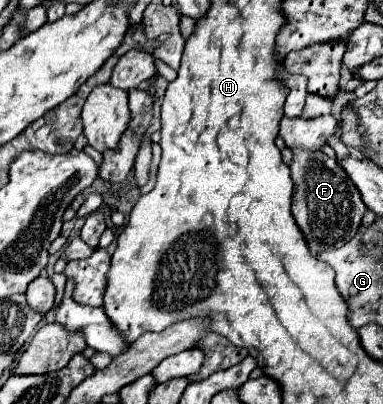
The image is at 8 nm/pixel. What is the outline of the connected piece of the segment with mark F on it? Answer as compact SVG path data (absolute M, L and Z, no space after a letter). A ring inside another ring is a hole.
M298 148L292 152L294 152L294 160L290 164L294 182L292 214L296 224L300 226L312 254L340 248L342 244L346 244L356 236L362 224L366 206L360 198L360 192L348 178L348 174L344 174L342 166L334 158L328 158L324 152L306 152Z

